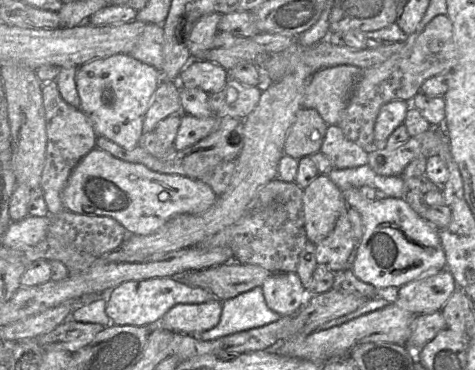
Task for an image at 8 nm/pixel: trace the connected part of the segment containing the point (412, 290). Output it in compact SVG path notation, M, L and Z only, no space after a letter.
M444 268L399 287L395 304L413 316L433 313L442 309L456 289L453 275Z

